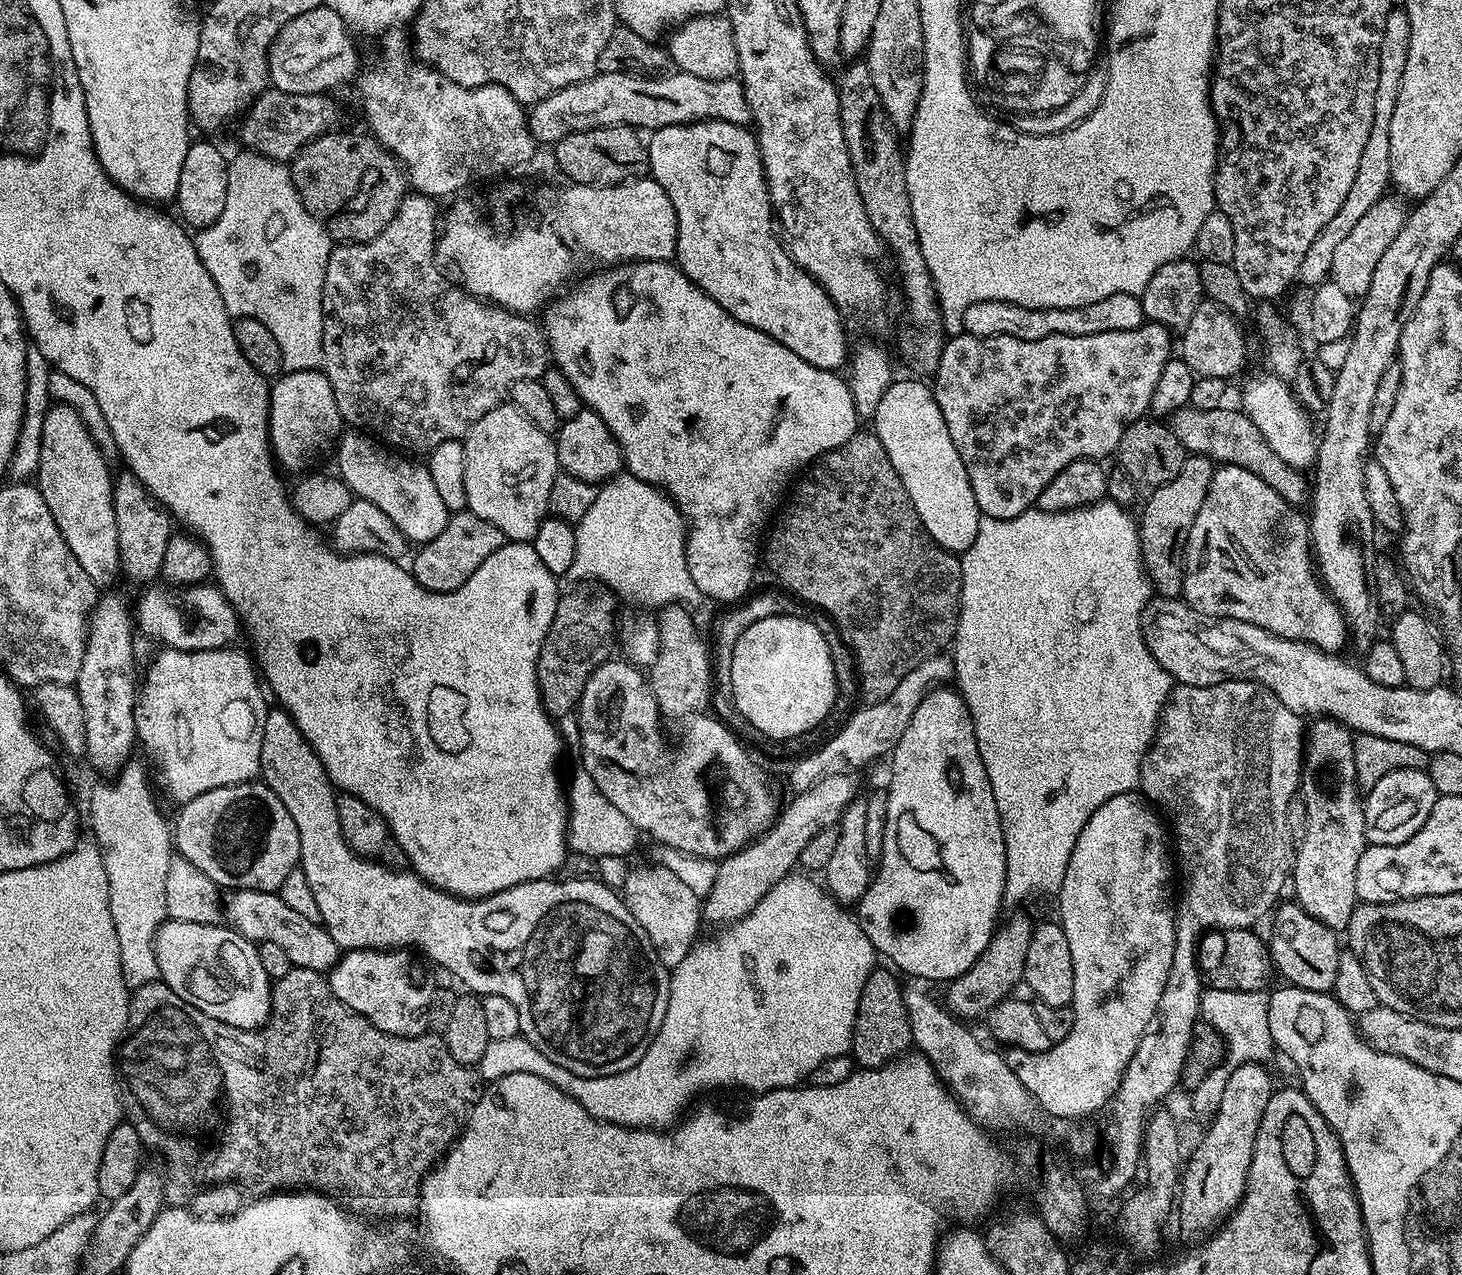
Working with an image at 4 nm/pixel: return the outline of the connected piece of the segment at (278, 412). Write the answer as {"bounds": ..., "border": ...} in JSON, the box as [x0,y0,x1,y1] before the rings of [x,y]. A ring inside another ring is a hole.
{"bounds":[266,368,341,473],"border":[[[311,368],[297,372],[284,372],[271,385],[266,436],[267,439],[272,439],[273,450],[271,451],[281,469],[289,468],[292,472],[297,471],[296,473],[307,469],[309,467],[307,464],[319,454],[320,447],[328,443],[331,445],[337,439],[341,428],[338,402],[334,402],[334,390],[323,371]]]}

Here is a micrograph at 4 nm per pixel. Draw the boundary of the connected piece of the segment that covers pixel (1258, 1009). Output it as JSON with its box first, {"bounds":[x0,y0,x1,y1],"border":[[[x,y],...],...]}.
{"bounds":[1200,987,1274,1065],"border":[[[1205,987],[1200,996],[1200,1020],[1209,1024],[1226,1043],[1226,1060],[1229,1065],[1264,1064],[1274,1053],[1268,1002],[1260,992],[1239,992]]]}

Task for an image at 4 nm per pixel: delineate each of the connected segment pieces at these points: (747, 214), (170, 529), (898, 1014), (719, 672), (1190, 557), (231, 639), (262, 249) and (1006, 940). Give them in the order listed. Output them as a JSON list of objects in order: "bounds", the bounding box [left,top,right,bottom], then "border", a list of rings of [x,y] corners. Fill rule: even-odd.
[{"bounds":[646,120,850,372],"border":[[[702,120],[698,124],[675,124],[665,128],[657,128],[649,136],[652,137],[647,137],[646,140],[648,146],[648,171],[651,179],[656,180],[658,186],[662,186],[662,190],[666,190],[666,194],[674,206],[674,214],[678,222],[678,238],[676,239],[676,254],[674,257],[678,267],[689,276],[693,284],[698,285],[706,294],[710,294],[710,298],[714,298],[714,302],[718,302],[718,306],[722,306],[722,310],[729,312],[735,320],[750,326],[754,330],[765,332],[767,336],[774,338],[794,354],[798,354],[798,358],[810,362],[810,366],[821,368],[827,372],[840,370],[843,364],[845,367],[850,356],[850,343],[848,344],[847,338],[844,337],[845,321],[834,306],[834,302],[824,292],[821,284],[808,272],[803,272],[789,258],[788,252],[784,248],[781,237],[774,227],[774,213],[770,202],[770,194],[768,193],[768,182],[764,177],[760,146],[756,143],[755,135],[747,127],[739,124],[731,124],[721,120]]]},{"bounds":[112,470,174,586],"border":[[[124,470],[115,477],[112,489],[114,514],[118,526],[118,554],[120,572],[128,575],[139,586],[148,586],[160,576],[162,558],[166,554],[166,542],[174,535],[174,521],[142,486],[131,472]]]},{"bounds":[850,967,913,1068],"border":[[[883,967],[872,969],[870,978],[866,978],[866,986],[862,986],[862,998],[858,1002],[850,1055],[860,1068],[881,1068],[892,1060],[899,1060],[913,1047],[910,1022],[904,1005],[905,989],[900,988],[901,977],[895,971]]]},{"bounds":[711,592,810,743],"border":[[[764,592],[755,596],[751,595],[743,604],[737,605],[733,611],[728,611],[720,622],[718,630],[718,646],[714,648],[715,656],[713,661],[713,690],[711,699],[711,711],[717,719],[727,724],[733,729],[739,739],[745,743],[759,741],[759,733],[752,723],[745,719],[744,715],[737,708],[737,700],[733,694],[733,679],[731,678],[731,667],[733,666],[733,646],[737,644],[745,630],[755,622],[763,618],[776,616],[803,616],[807,617],[810,612],[809,607],[800,603],[789,593],[781,592]],[[717,652],[717,656],[716,656]]]},{"bounds":[1182,464,1350,653],"border":[[[1225,464],[1217,467],[1212,474],[1210,490],[1206,494],[1206,502],[1202,502],[1202,510],[1198,510],[1198,518],[1194,518],[1194,526],[1190,526],[1190,538],[1186,542],[1184,551],[1184,591],[1182,599],[1194,610],[1198,610],[1207,616],[1221,616],[1222,618],[1234,618],[1242,622],[1250,622],[1254,626],[1262,626],[1262,630],[1273,632],[1287,640],[1303,640],[1320,648],[1323,652],[1339,653],[1340,647],[1350,640],[1349,625],[1344,619],[1344,614],[1339,605],[1329,595],[1314,567],[1312,541],[1309,539],[1309,521],[1305,513],[1299,507],[1289,504],[1268,485],[1263,478],[1251,473],[1248,469],[1240,469],[1236,465]]]},{"bounds":[134,582,242,652],"border":[[[205,582],[199,586],[193,586],[186,590],[188,600],[196,606],[200,606],[202,616],[208,620],[210,626],[196,628],[196,632],[190,632],[190,628],[178,626],[178,610],[172,606],[172,602],[166,598],[169,589],[164,586],[148,586],[143,589],[140,601],[134,604],[134,624],[140,628],[152,640],[161,640],[164,648],[176,648],[180,652],[197,652],[198,650],[214,650],[215,648],[227,648],[235,645],[236,639],[241,639],[242,625],[236,611],[230,606],[230,602],[220,593],[220,589],[211,583]]]},{"bounds":[194,150,334,360],"border":[[[240,150],[236,157],[233,155],[228,165],[226,207],[222,209],[222,218],[199,229],[194,239],[198,258],[202,258],[202,266],[210,270],[210,278],[214,278],[214,286],[218,286],[218,294],[222,294],[229,316],[249,316],[258,318],[258,322],[272,320],[272,328],[280,328],[284,355],[300,360],[306,352],[306,344],[296,312],[304,312],[304,304],[322,302],[322,294],[312,290],[322,290],[326,262],[334,240],[325,225],[307,212],[292,184],[289,169],[281,161],[251,150]]]},{"bounds":[944,916,1033,1022],"border":[[[1016,916],[993,933],[991,942],[974,966],[966,974],[947,983],[944,1004],[951,1015],[966,1022],[972,1022],[972,1019],[978,1017],[981,1019],[988,1015],[997,1003],[1014,992],[1014,986],[1023,981],[1026,953],[1029,950],[1033,927],[1033,921]]]}]

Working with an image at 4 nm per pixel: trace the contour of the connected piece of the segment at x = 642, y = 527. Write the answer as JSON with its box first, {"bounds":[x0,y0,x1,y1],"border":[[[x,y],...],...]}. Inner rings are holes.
{"bounds":[571,474,702,606],"border":[[[621,474],[613,476],[597,491],[594,503],[586,515],[574,525],[576,545],[571,575],[580,582],[596,582],[608,585],[621,597],[629,596],[632,600],[641,600],[644,604],[663,606],[679,603],[693,606],[701,603],[702,597],[686,562],[686,542],[688,529],[684,515],[676,503],[667,494],[655,488],[653,484],[642,482],[637,476]]]}

